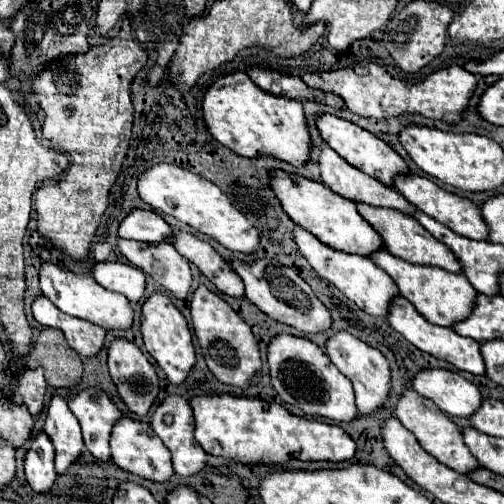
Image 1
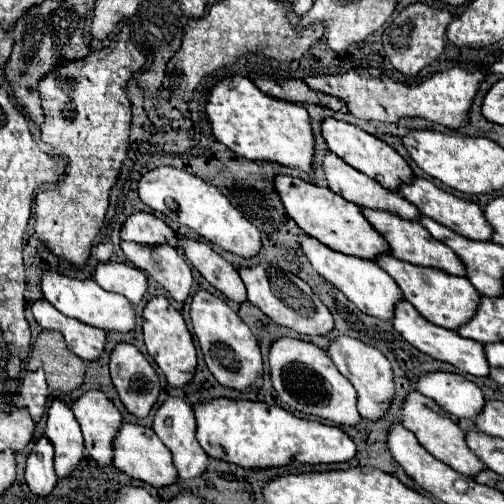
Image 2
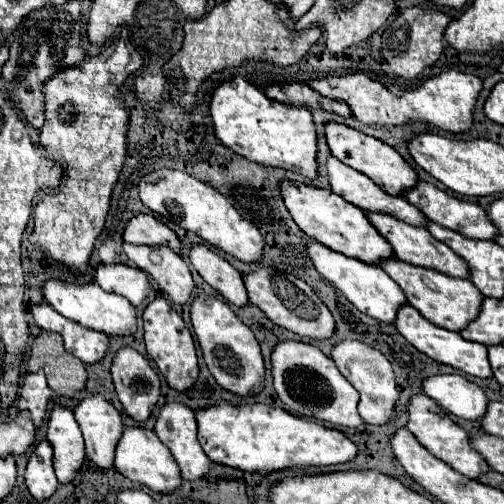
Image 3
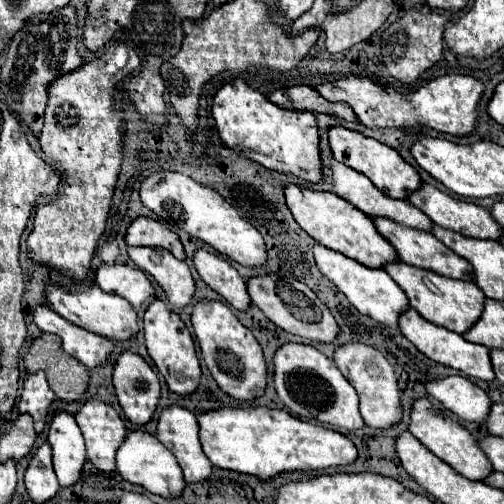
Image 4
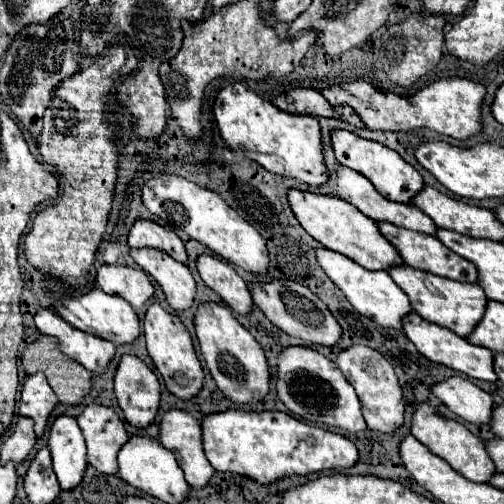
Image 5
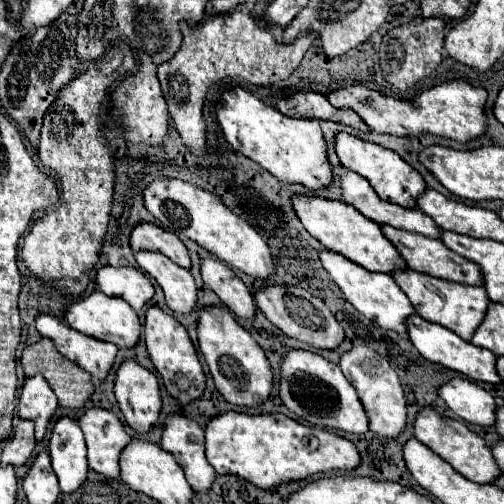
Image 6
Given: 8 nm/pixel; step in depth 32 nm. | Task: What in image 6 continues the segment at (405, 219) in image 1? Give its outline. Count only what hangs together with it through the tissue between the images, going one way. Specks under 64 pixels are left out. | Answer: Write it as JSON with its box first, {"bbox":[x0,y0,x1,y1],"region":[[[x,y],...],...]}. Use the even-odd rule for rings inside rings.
{"bbox":[382,224,480,286],"region":[[[388,224],[382,226],[384,236],[396,246],[396,250],[402,254],[402,258],[406,260],[408,268],[436,276],[436,278],[448,278],[452,282],[462,282],[462,284],[472,284],[472,286],[480,286],[480,268],[476,268],[476,264],[472,264],[470,260],[464,260],[462,256],[456,256],[456,252],[448,252],[448,248],[444,248],[444,244],[440,240],[428,238],[428,236],[418,236],[416,232],[408,232],[408,230],[400,230],[400,228],[392,228]]]}

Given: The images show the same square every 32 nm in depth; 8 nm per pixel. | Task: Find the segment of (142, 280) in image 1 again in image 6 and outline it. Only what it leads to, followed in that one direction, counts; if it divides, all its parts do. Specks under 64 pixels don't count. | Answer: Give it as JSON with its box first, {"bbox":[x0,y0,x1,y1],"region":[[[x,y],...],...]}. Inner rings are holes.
{"bbox":[96,266,154,310],"region":[[[102,266],[96,276],[98,288],[108,296],[124,298],[134,310],[140,310],[154,296],[154,286],[138,268]]]}

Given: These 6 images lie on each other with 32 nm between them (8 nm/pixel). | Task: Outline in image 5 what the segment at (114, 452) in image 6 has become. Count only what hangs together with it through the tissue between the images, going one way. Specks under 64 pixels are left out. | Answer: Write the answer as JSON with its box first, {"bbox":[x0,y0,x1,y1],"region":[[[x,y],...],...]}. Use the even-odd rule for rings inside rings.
{"bbox":[76,402,128,474],"region":[[[90,402],[76,420],[86,438],[88,462],[102,474],[118,474],[116,454],[128,432],[114,408]]]}

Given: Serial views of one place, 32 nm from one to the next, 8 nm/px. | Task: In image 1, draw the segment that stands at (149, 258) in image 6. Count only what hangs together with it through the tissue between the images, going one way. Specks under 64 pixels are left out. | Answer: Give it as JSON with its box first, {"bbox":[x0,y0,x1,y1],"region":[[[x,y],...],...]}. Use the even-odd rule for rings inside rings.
{"bbox":[118,238,192,298],"region":[[[118,238],[118,250],[128,258],[130,264],[152,276],[158,284],[170,290],[176,298],[186,298],[192,274],[188,262],[168,242],[148,244],[136,240]]]}

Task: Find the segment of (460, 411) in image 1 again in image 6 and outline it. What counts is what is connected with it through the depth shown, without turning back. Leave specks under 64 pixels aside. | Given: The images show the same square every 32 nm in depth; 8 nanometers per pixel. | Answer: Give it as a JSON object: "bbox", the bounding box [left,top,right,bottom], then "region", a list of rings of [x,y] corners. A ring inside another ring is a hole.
{"bbox":[436,378,496,426],"region":[[[452,378],[446,384],[442,384],[436,392],[446,402],[446,406],[464,422],[480,426],[494,424],[496,402],[492,394],[478,388],[474,382],[466,378]]]}

